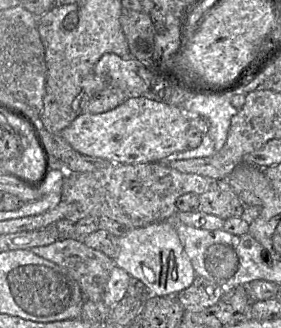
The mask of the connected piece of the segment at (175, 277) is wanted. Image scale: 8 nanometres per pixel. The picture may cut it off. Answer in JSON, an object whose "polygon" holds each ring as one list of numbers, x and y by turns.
{"polygon":[[173,219,128,230,118,238,118,256,114,263,131,277,142,281,149,289,150,295,155,296,177,296,196,278,191,261,179,240]]}

